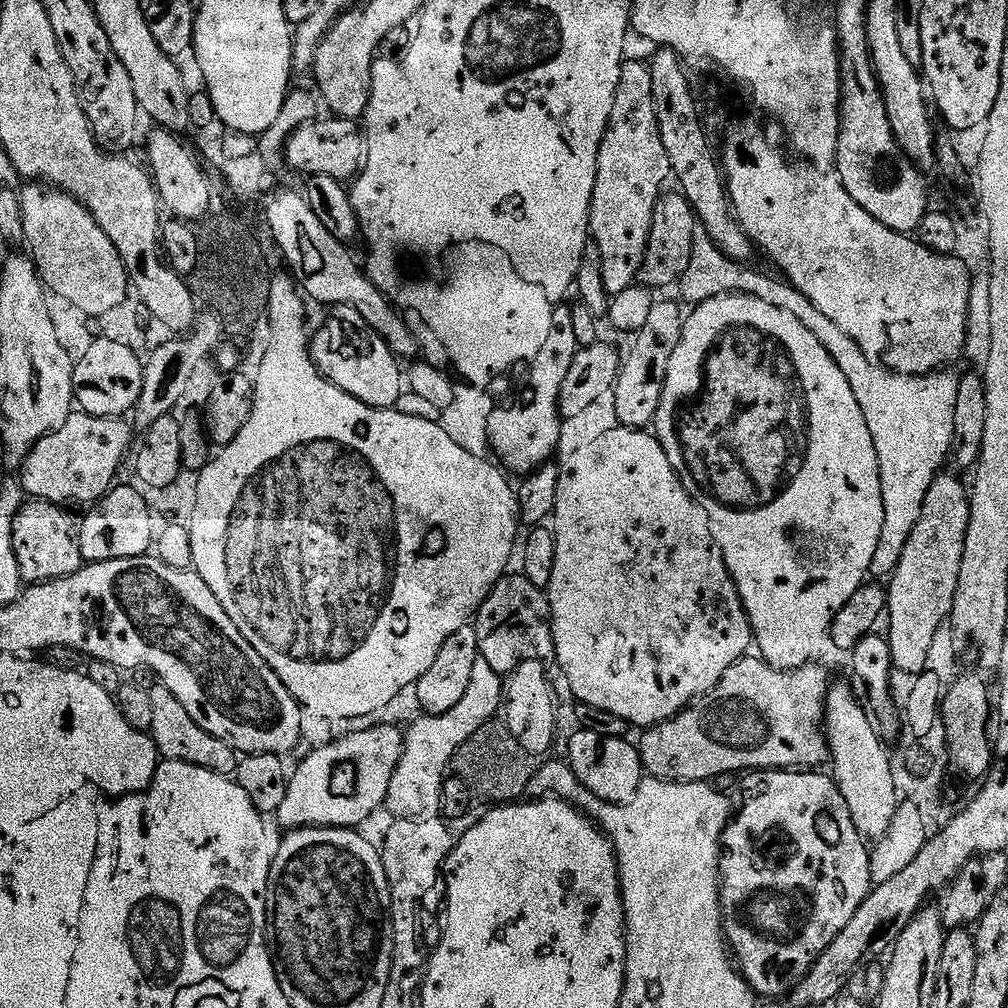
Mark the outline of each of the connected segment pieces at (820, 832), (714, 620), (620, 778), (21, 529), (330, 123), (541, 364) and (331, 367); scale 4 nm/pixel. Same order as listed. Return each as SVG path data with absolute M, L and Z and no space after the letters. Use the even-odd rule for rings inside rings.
M776 770L764 780L764 789L761 790L757 796L752 796L744 805L739 805L738 811L735 813L734 819L731 821L730 827L727 832L724 833L722 841L723 852L720 862L720 879L722 881L720 886L720 894L722 897L722 908L738 908L740 900L744 900L748 894L752 894L754 890L758 888L766 888L766 886L774 886L774 888L780 888L780 890L790 890L790 888L806 888L808 890L808 896L812 900L812 904L816 906L816 910L808 910L808 918L810 922L816 922L816 924L810 924L806 926L808 930L800 930L804 932L802 936L798 936L798 948L796 944L794 946L784 946L784 958L780 958L782 962L778 962L778 946L770 946L766 944L766 940L762 940L764 944L758 944L760 940L754 940L754 936L746 934L746 938L736 938L736 945L730 950L738 950L738 955L734 957L735 963L738 968L746 968L746 970L738 970L740 975L744 977L748 982L748 987L752 988L757 997L764 998L783 998L796 987L794 982L794 976L798 978L798 974L803 976L812 969L814 962L823 954L826 950L826 946L830 946L830 942L834 942L834 938L838 938L838 934L842 934L842 930L846 930L846 925L849 924L850 918L854 918L854 914L858 910L858 906L862 906L862 902L867 898L868 893L872 891L874 885L872 883L872 875L870 874L870 848L866 843L865 837L861 836L860 831L854 826L852 821L852 815L850 814L850 806L846 806L846 798L842 798L842 790L838 790L836 781L832 779L831 775L825 774L824 776L820 770ZM768 964L780 964L778 968L778 974L768 974Z
M617 426L600 438L586 443L581 449L565 455L560 464L555 520L554 574L550 574L550 586L546 589L552 611L555 663L560 664L568 679L568 688L577 696L580 704L606 710L606 714L618 714L618 718L626 718L633 729L647 730L674 718L692 701L706 695L711 688L718 686L722 674L726 674L734 662L749 655L754 644L752 624L748 621L744 603L726 566L726 558L722 558L722 550L714 538L710 518L682 486L674 466L670 466L670 458L666 458L666 450L662 450L660 441L651 431Z
M576 730L568 740L566 759L586 790L611 804L625 804L634 798L634 794L638 794L638 786L646 778L639 747L630 741L628 738Z
M32 498L14 518L12 548L18 558L21 581L61 580L64 576L74 574L85 563L84 555L80 553L77 521L72 521L64 511L61 505Z
M317 118L294 130L284 146L287 167L305 172L305 177L329 175L341 182L351 181L360 175L366 159L366 136L355 120Z
M559 306L554 310L551 319L550 335L546 337L538 358L534 358L527 369L528 377L524 380L524 389L513 398L509 404L502 403L495 409L494 413L494 452L501 456L514 471L519 474L535 472L543 464L557 455L560 440L560 427L562 417L560 415L560 391L562 384L566 382L566 376L570 374L570 366L574 362L576 353L580 348L574 336L572 309L568 306Z
M338 305L331 309L330 314L332 317L317 332L315 329L310 336L312 360L315 361L320 373L334 386L346 390L346 394L358 398L358 402L362 402L366 406L395 409L400 394L406 388L405 381L402 379L402 370L400 374L401 361L382 337L366 324L366 319L350 306Z

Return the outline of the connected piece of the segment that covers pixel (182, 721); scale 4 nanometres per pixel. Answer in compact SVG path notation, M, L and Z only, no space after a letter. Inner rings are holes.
M163 686L153 687L150 691L150 706L154 706L154 722L151 737L156 742L156 751L166 760L181 760L190 762L194 766L202 766L211 772L231 777L236 771L238 753L226 742L214 738L214 734L206 734L190 714L186 714L186 706L170 694L170 690Z

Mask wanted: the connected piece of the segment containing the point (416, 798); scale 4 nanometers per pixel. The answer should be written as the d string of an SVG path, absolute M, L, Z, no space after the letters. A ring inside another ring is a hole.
M480 656L478 662L474 662L470 690L466 690L462 702L458 702L454 710L446 710L446 714L437 716L422 714L411 722L404 738L404 753L400 756L400 764L394 770L394 778L390 782L387 811L400 812L396 814L407 814L412 818L434 818L441 813L444 781L456 750L478 730L482 730L482 726L486 726L486 722L492 720L500 709L503 681L503 677L490 667L490 662Z

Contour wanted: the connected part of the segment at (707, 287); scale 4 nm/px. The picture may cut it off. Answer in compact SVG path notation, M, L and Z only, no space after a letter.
M700 230L696 233L694 246L691 248L690 264L681 276L680 287L682 286L685 298L693 305L732 292L762 298L764 302L778 306L779 309L784 309L794 315L794 318L798 318L798 322L802 322L802 326L806 326L806 330L810 330L810 334L814 334L814 338L818 338L818 342L826 346L834 362L838 362L842 374L846 374L846 380L850 382L850 390L854 390L854 398L858 398L858 406L862 406L862 418L866 418L866 426L870 426L870 438L874 438L874 450L878 454L884 521L882 538L878 538L878 550L874 550L871 575L891 577L899 564L899 559L902 558L907 539L910 538L911 531L918 522L927 491L945 467L944 459L946 461L949 459L954 442L954 406L958 403L960 376L952 373L952 370L937 370L929 372L926 376L907 376L901 372L891 372L889 368L870 359L858 346L858 342L854 342L840 327L830 322L830 318L826 318L826 314L822 314L818 306L810 302L810 298L806 298L785 281L779 279L776 281L748 267L750 266L741 261L730 259L709 239L706 232Z

